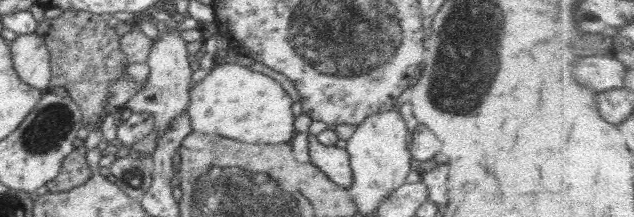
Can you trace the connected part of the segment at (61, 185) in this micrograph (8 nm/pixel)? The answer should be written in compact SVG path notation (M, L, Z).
M75 140L75 150L65 155L59 174L46 183L49 193L71 190L89 180L91 170L87 166L85 153L88 151L82 140Z

